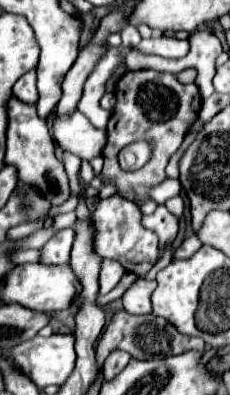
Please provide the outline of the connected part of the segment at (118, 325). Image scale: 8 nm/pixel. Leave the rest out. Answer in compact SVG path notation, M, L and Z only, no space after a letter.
M120 311L112 317L102 339L98 341L96 361L104 363L106 355L110 355L114 349L124 349L136 359L164 359L168 355L180 355L184 351L202 351L204 341L200 337L186 337L186 335L178 333L166 319L160 319L152 313L150 315L130 315L126 311Z

